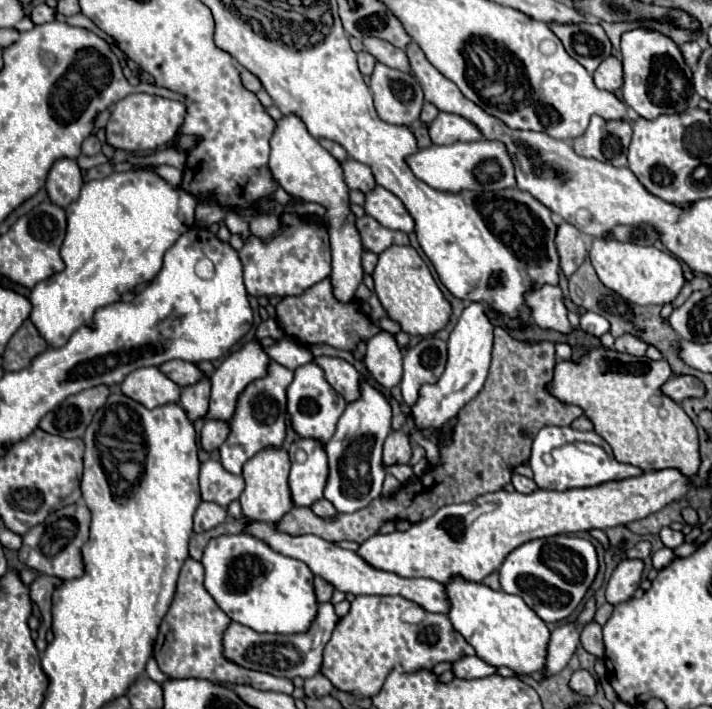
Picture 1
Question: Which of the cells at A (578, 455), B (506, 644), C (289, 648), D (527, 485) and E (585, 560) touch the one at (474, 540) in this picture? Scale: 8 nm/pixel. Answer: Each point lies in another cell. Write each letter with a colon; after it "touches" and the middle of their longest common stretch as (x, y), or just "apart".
A: touches (590, 486)
B: touches (462, 578)
C: apart
D: touches (523, 492)
E: touches (533, 540)

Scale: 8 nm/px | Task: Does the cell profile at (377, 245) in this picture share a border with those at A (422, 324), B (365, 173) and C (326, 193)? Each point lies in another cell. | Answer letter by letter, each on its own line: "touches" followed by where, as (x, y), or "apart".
A: touches (393, 244)
B: apart
C: touches (359, 233)

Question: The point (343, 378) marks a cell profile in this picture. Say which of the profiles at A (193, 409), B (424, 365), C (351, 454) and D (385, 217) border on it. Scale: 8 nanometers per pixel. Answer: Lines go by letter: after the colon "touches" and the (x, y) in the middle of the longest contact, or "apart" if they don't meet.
A: apart
B: apart
C: touches (360, 392)
D: apart

